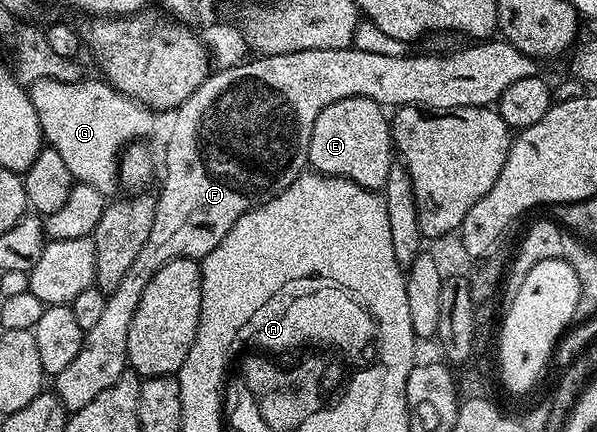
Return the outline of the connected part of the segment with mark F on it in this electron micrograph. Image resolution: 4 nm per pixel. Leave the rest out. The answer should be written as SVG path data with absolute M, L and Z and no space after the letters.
M483 39L478 43L471 43L468 49L461 49L457 53L447 53L444 57L412 57L412 55L406 55L389 58L386 55L373 55L372 52L348 47L345 49L310 49L309 51L293 51L292 53L272 53L259 55L254 59L256 61L247 59L242 64L235 65L230 69L220 68L218 71L212 72L208 76L207 84L197 87L197 91L193 91L193 95L189 95L189 99L174 110L175 122L171 125L171 134L167 137L167 154L163 157L163 186L160 187L159 193L157 192L153 227L149 227L149 239L145 239L145 247L141 247L141 251L137 251L137 259L133 259L129 271L125 271L125 279L121 279L121 283L117 283L117 287L107 293L107 302L103 313L97 324L84 332L83 346L81 351L77 351L73 363L69 363L69 367L65 367L65 371L54 374L53 392L59 398L64 409L74 411L85 407L85 403L97 399L97 395L101 395L101 391L105 391L105 387L113 387L113 383L117 383L119 376L128 372L129 323L133 323L137 303L141 299L145 287L149 287L149 279L153 279L153 275L157 275L157 271L161 271L161 267L165 267L165 263L173 263L173 259L181 259L182 257L202 259L205 255L209 255L209 251L213 251L213 247L217 247L217 243L221 243L221 239L225 239L225 235L229 235L229 231L235 226L237 219L241 219L243 213L248 213L251 209L265 204L266 201L272 201L278 193L288 189L304 173L308 168L307 152L309 151L309 139L313 135L313 123L317 123L317 115L321 115L321 111L325 111L325 107L329 107L329 103L337 103L341 99L349 99L350 97L364 97L365 99L373 99L384 107L418 105L428 111L446 111L461 107L491 107L498 102L499 96L505 91L505 87L517 83L517 79L533 77L537 73L537 69L535 69L536 58L525 56L517 47L513 47L509 42L502 39Z

